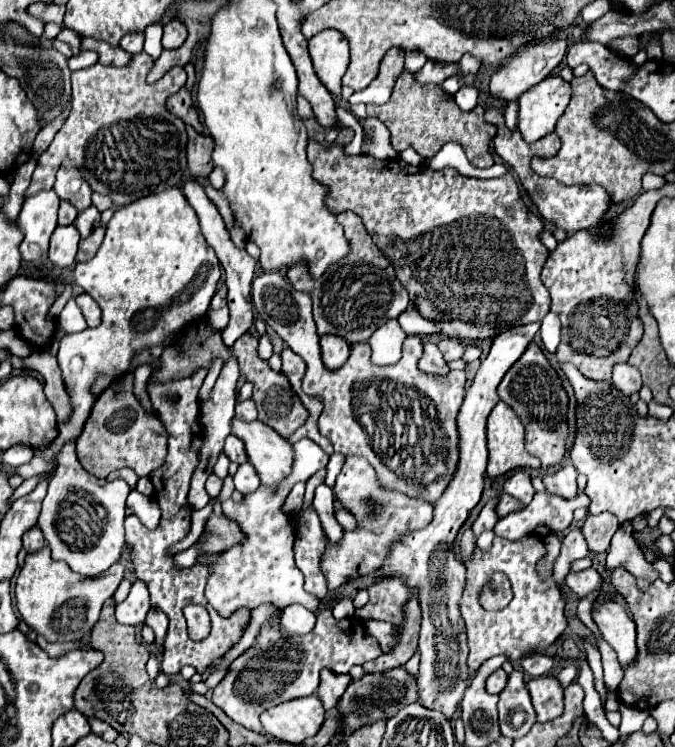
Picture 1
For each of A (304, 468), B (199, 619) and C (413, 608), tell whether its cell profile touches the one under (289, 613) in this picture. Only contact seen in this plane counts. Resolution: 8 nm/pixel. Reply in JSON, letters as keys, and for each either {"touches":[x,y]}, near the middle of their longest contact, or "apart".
{"A":{"touches":[299,604]},"B":"apart","C":"apart"}

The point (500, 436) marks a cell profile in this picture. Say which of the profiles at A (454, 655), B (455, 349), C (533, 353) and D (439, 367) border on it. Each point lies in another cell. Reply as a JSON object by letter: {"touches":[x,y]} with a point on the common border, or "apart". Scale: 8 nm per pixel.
{"A":{"touches":[486,438]},"B":"apart","C":{"touches":[524,432]},"D":"apart"}

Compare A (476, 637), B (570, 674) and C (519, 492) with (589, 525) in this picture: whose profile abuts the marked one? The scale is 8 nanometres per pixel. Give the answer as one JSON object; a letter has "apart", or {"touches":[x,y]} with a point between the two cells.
{"A":"apart","B":"apart","C":"apart"}

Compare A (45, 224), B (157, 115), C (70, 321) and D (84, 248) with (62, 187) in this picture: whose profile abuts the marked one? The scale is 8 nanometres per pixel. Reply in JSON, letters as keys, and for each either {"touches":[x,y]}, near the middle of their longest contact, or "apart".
{"A":{"touches":[56,194]},"B":{"touches":[77,170]},"C":"apart","D":"apart"}

